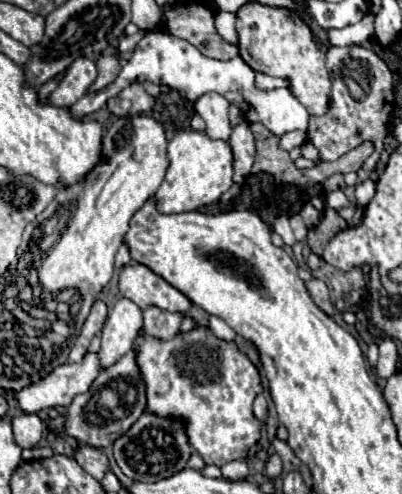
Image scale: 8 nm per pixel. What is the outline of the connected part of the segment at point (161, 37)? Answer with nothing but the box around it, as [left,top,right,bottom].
[70,30,310,136]

